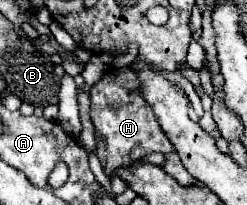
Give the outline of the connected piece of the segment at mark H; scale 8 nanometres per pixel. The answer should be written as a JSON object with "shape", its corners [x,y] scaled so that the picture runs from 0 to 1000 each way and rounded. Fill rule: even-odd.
{"shape":[[[486,327],[486,337],[437,346],[421,385],[405,385],[364,434],[364,493],[372,493],[364,571],[389,629],[389,678],[429,707],[421,844],[437,863],[453,863],[486,815],[518,815],[534,785],[559,785],[575,756],[599,756],[623,737],[680,746],[688,727],[704,727],[672,649],[640,610],[615,551],[615,522],[583,502],[583,483],[567,473],[551,356],[526,346],[526,327]],[[486,337],[518,337],[518,385],[486,385],[486,376],[510,376],[502,366],[510,346],[486,346]]]}

